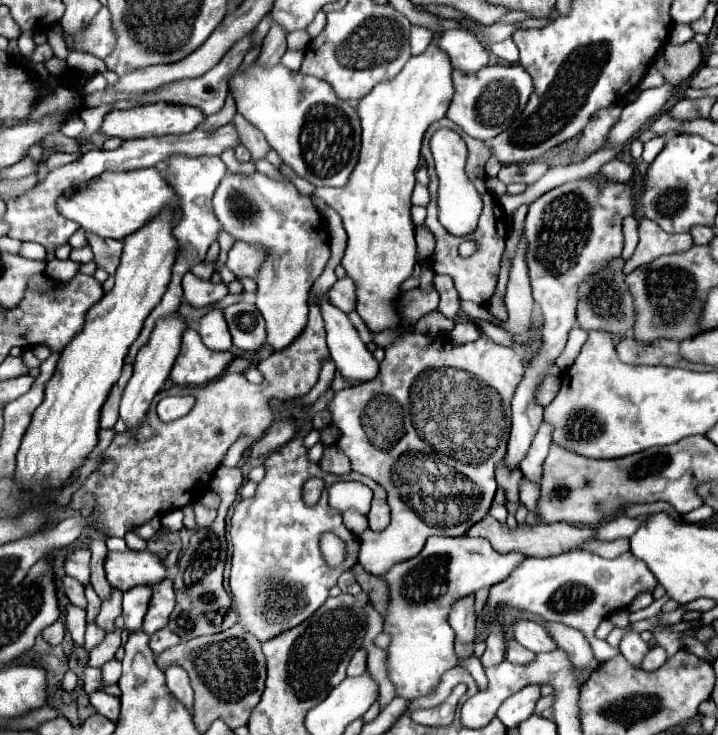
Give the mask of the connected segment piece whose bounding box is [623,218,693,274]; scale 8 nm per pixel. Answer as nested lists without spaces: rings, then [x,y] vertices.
[[[647,218],[639,220],[637,230],[639,230],[639,244],[635,254],[625,262],[625,268],[623,268],[625,274],[633,272],[643,264],[653,262],[663,254],[675,254],[681,250],[689,250],[689,246],[693,246],[691,234],[667,234],[653,220],[647,220]]]

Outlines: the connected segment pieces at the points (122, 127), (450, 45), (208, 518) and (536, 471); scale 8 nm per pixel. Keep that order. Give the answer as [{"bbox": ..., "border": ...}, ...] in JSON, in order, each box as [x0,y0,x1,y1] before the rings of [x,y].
[{"bbox":[99,104,203,140],"border":[[[149,104],[149,106],[137,106],[131,110],[111,110],[105,114],[103,124],[99,132],[105,138],[117,136],[121,140],[131,140],[131,138],[149,138],[149,136],[165,136],[165,134],[187,134],[195,130],[203,122],[203,114],[195,110],[193,106],[173,106],[173,104]]]},{"bbox":[439,30,489,74],"border":[[[447,30],[439,36],[439,48],[451,58],[453,68],[471,74],[489,64],[487,50],[477,42],[471,30]]]},{"bbox":[193,500,217,528],"border":[[[199,500],[193,502],[193,512],[195,512],[195,520],[197,520],[199,528],[209,526],[209,524],[215,520],[215,516],[217,516],[217,510],[209,510],[209,508],[205,508]]]},{"bbox":[519,422,551,484],"border":[[[543,422],[529,452],[527,452],[527,456],[519,464],[523,478],[527,478],[533,484],[541,482],[541,466],[549,454],[549,446],[551,446],[551,426]]]}]

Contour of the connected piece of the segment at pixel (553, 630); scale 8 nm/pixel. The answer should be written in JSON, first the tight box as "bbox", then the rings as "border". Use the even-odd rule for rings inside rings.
{"bbox":[545,622,601,674],"border":[[[547,622],[545,626],[547,626],[551,638],[557,642],[557,646],[569,654],[569,660],[573,662],[573,666],[579,672],[583,672],[587,668],[593,674],[595,668],[601,666],[601,662],[593,656],[589,642],[585,640],[585,636],[579,630],[573,630],[569,626],[555,624],[555,622]]]}

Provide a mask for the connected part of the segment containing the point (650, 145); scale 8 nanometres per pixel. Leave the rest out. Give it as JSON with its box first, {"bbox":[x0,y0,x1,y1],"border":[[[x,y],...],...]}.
{"bbox":[643,136,665,164],"border":[[[657,136],[657,138],[649,140],[649,142],[645,142],[643,160],[645,160],[647,164],[651,164],[651,162],[655,160],[655,156],[657,156],[657,154],[663,150],[663,144],[665,144],[665,138],[663,138],[663,136]]]}

